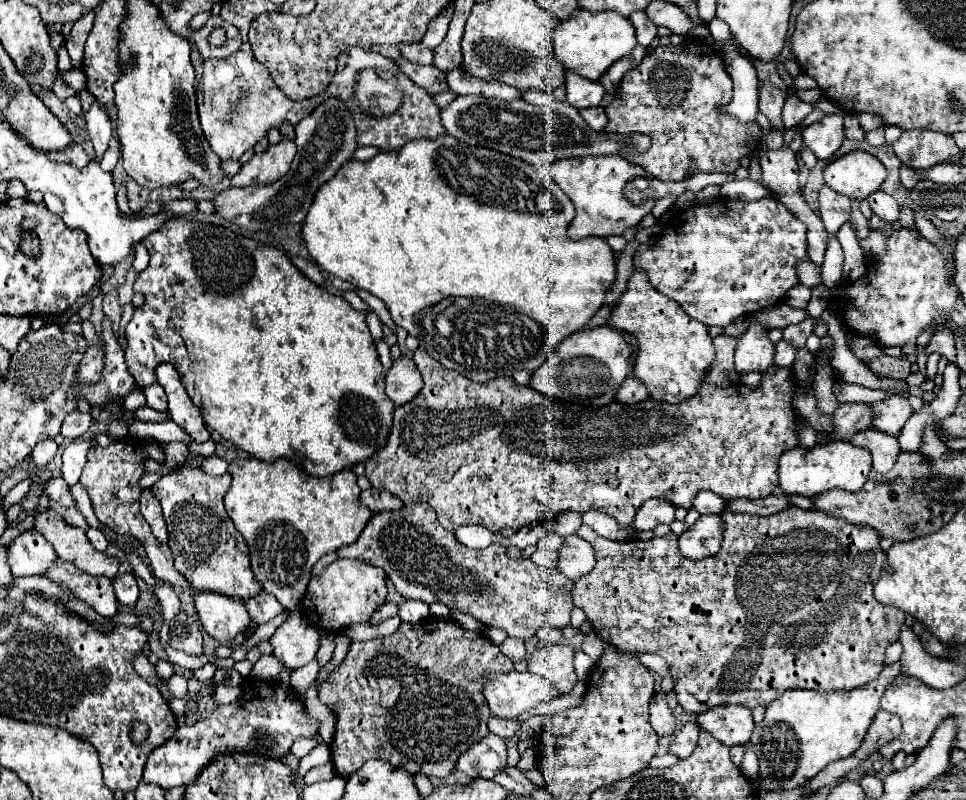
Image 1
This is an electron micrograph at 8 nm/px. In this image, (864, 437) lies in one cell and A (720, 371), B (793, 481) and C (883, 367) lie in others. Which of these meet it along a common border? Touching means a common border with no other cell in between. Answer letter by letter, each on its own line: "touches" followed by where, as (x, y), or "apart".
A: apart
B: touches (867, 450)
C: apart

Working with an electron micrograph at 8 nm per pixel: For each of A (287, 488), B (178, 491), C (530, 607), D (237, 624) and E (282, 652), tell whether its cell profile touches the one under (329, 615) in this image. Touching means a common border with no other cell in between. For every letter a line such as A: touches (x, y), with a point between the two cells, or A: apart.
A: touches (305, 592)
B: apart
C: touches (367, 564)
D: apart
E: touches (311, 620)

